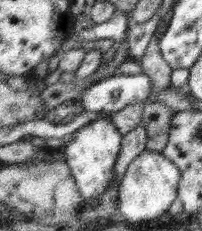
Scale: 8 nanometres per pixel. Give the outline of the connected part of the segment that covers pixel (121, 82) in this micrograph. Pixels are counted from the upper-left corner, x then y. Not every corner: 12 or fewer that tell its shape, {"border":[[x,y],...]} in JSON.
{"border":[[115,74],[78,101],[91,112],[117,112],[151,92],[145,74]]}

